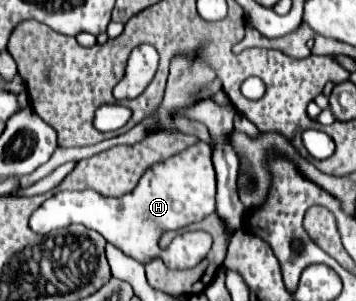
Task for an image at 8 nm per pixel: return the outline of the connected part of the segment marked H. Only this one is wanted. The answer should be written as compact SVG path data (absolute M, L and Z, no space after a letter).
M195 142L185 152L153 164L141 176L135 190L119 198L103 198L93 190L57 192L31 214L29 228L37 234L49 234L71 224L85 224L105 240L113 240L127 256L147 264L151 258L157 258L157 242L165 230L179 230L187 222L199 222L215 212L215 170L211 156L213 148L209 144Z

